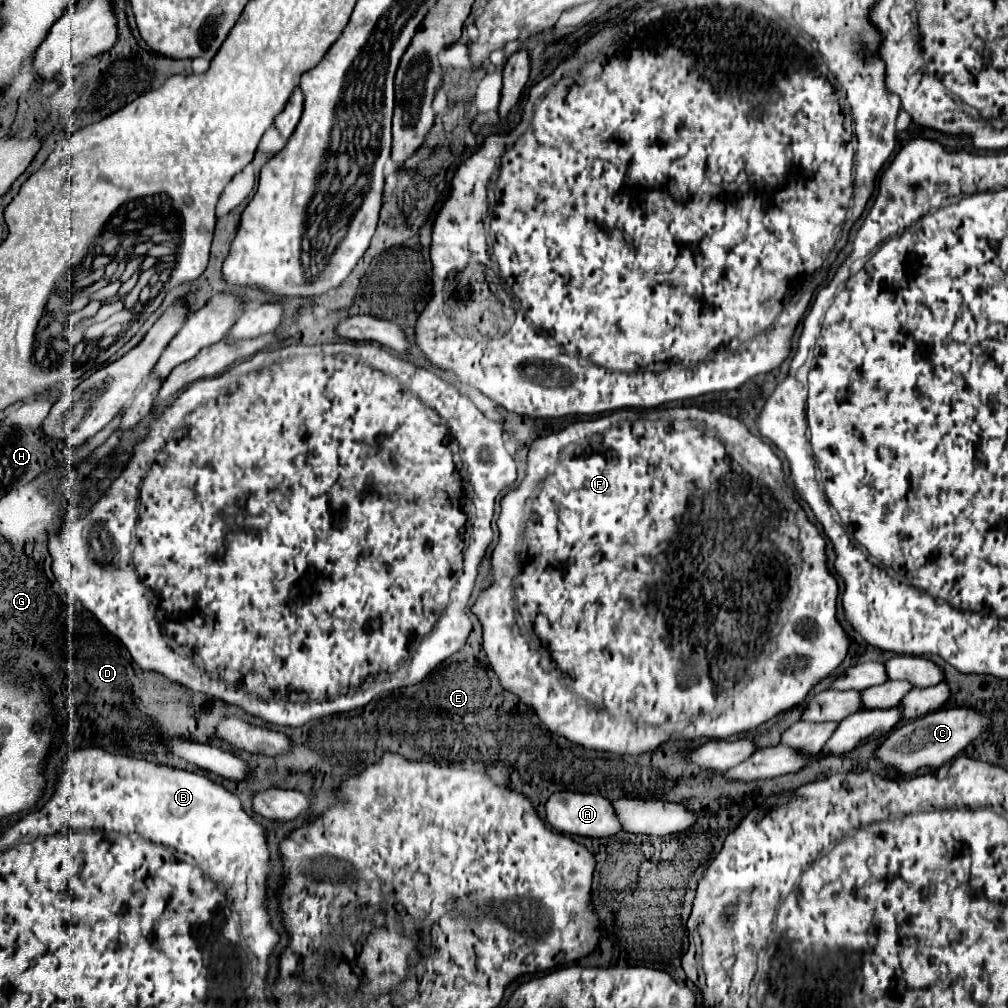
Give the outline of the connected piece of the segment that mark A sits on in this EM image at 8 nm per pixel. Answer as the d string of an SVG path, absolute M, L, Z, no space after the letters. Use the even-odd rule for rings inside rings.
M555 792L547 804L547 822L565 834L575 834L575 836L591 836L591 838L609 838L619 834L621 822L617 820L617 812L613 812L611 800L599 796L599 794L581 794L581 792Z

